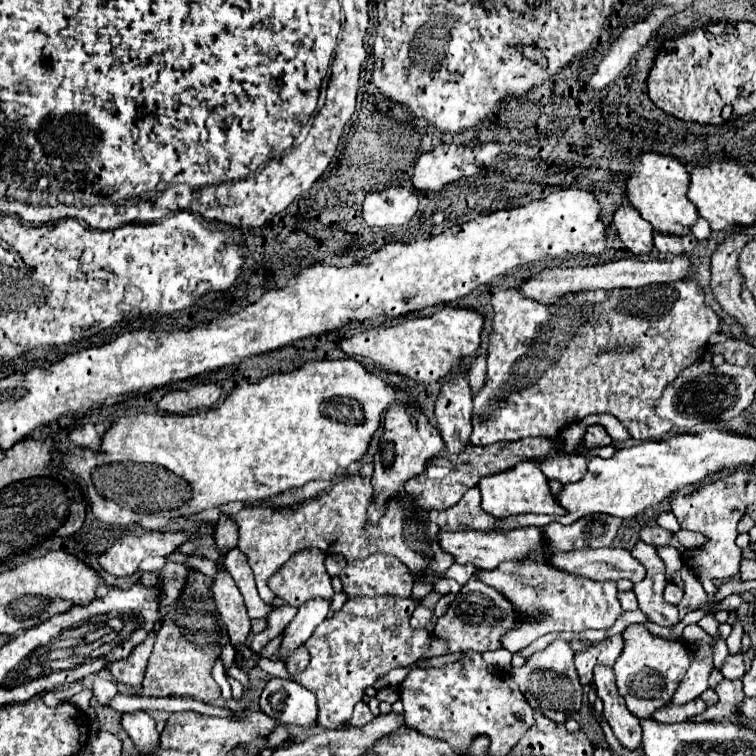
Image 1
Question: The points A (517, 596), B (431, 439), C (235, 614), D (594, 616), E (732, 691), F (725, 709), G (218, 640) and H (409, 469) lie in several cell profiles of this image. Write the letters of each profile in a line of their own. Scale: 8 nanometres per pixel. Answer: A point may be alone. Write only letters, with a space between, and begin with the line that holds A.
A D
B H
C
E F
G

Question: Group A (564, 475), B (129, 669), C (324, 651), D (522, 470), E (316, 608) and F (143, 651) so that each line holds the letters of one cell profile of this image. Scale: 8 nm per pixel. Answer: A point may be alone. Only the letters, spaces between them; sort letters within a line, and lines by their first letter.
A
B F
C
D
E

